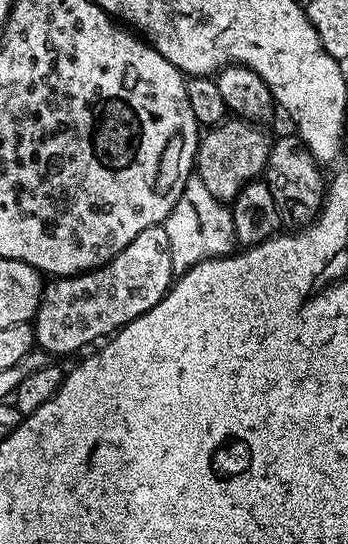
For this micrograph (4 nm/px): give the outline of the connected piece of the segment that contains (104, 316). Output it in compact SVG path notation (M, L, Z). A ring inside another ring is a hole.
M163 225L137 232L135 239L104 266L83 274L59 276L44 285L43 299L33 319L36 347L51 356L71 354L90 342L114 335L167 295L175 273Z

